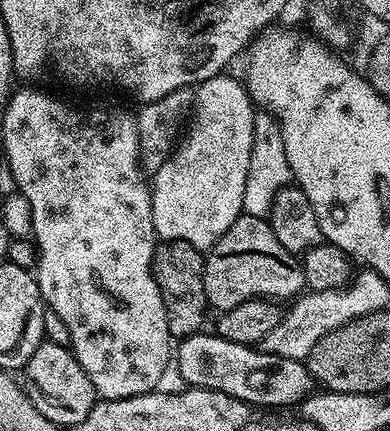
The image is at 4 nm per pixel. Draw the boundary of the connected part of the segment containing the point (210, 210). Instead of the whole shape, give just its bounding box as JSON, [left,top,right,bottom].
[150,75,256,251]

